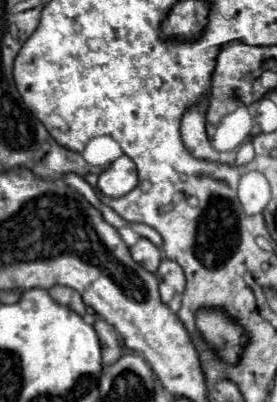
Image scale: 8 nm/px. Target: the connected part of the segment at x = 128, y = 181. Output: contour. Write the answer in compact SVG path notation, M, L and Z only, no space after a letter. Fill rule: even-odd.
M121 154L99 174L99 190L105 196L119 198L131 192L135 186L137 186L137 166L127 154Z

